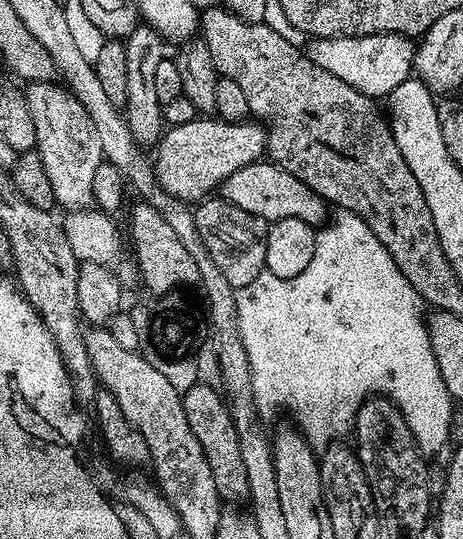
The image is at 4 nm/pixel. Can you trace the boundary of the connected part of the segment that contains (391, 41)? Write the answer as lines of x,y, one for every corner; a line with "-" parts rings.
369,34
359,38
315,38
304,52
320,68
332,72
332,76
352,84
356,92
375,100
385,99
404,80
411,77
414,68
416,42
404,34

